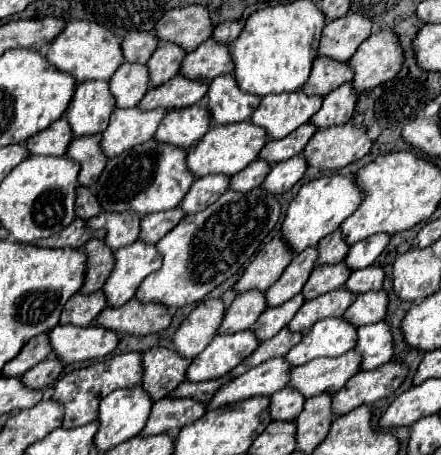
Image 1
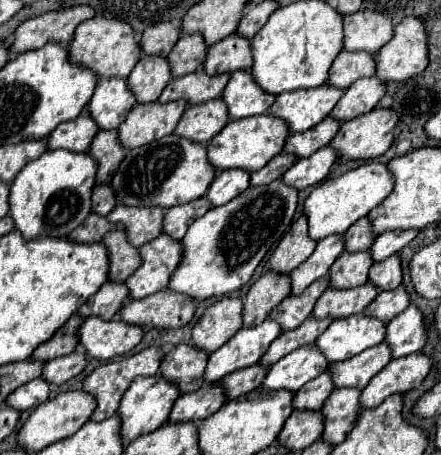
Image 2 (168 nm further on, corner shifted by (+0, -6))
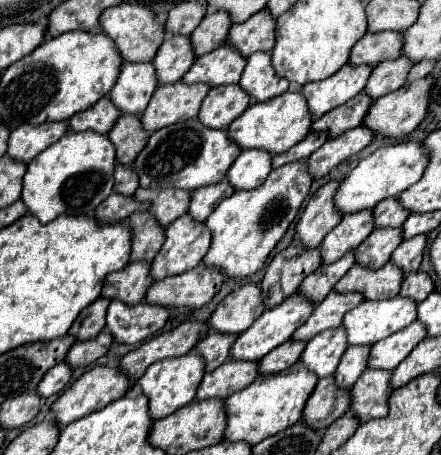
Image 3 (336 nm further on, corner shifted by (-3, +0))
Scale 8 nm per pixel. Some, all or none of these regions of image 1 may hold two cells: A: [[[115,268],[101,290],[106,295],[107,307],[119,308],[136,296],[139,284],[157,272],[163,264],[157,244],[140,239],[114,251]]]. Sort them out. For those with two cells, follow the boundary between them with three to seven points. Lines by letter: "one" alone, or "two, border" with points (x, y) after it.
A: one

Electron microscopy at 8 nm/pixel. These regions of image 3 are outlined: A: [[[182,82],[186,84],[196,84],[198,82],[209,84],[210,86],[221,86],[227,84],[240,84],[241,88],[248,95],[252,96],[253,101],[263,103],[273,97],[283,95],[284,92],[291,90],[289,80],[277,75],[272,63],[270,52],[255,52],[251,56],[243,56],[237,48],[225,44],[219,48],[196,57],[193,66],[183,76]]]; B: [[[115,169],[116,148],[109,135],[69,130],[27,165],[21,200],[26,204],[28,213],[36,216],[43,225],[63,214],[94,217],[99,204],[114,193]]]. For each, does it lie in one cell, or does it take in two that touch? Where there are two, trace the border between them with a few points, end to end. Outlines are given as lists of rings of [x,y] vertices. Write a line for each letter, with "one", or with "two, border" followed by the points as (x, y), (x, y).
A: two, border (247, 57), (243, 70), (238, 83)
B: one

